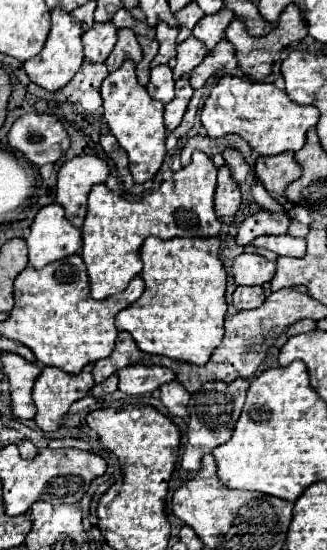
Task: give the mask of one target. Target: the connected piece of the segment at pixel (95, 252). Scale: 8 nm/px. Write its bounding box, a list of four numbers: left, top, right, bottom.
[81,152,221,300]

